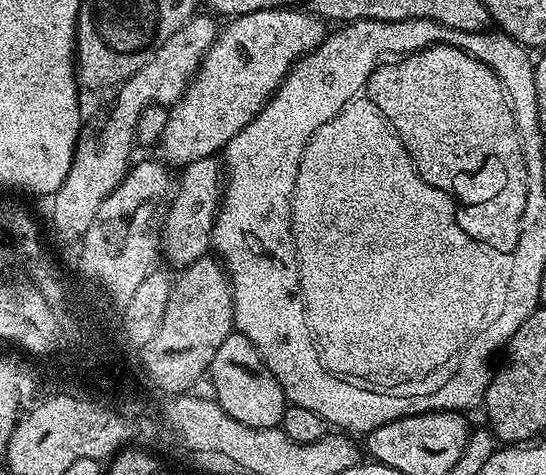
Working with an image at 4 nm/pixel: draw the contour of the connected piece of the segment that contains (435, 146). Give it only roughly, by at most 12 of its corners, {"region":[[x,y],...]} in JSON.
{"region":[[455,46],[382,63],[367,95],[417,172],[498,250],[527,202],[501,79]]}

